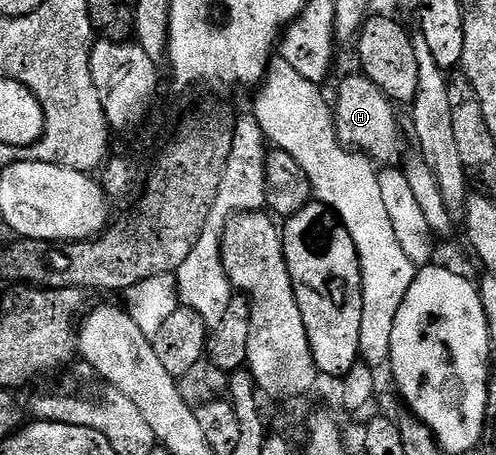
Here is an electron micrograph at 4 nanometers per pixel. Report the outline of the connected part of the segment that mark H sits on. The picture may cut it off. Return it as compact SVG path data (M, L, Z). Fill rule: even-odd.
M363 73L355 74L341 81L336 103L334 99L336 138L349 148L359 149L377 164L395 164L404 147L400 140L400 123L396 120L397 108L387 95L380 92L378 85L371 83Z

